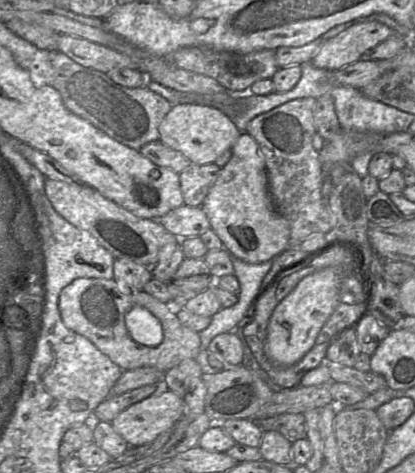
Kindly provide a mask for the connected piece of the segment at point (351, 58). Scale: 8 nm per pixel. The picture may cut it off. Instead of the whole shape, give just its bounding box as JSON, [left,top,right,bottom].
[311,21,395,71]

